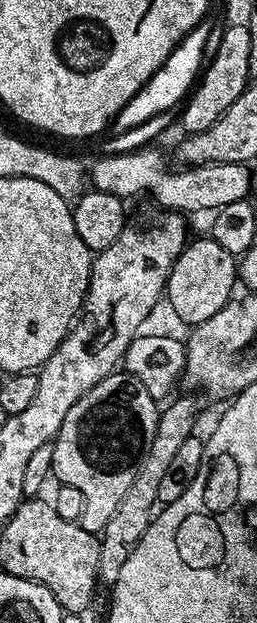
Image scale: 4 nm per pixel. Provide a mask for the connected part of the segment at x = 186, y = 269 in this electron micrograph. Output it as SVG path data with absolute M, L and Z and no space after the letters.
M211 236L205 238L197 238L188 243L185 249L181 251L181 255L175 260L175 264L171 268L168 278L165 280L164 297L169 298L169 306L173 309L173 314L181 322L186 322L186 327L192 328L203 324L203 320L211 320L211 316L215 316L215 312L219 312L219 308L223 308L234 297L233 285L236 287L239 282L239 262L231 252L227 252L227 248L215 244L215 240Z

